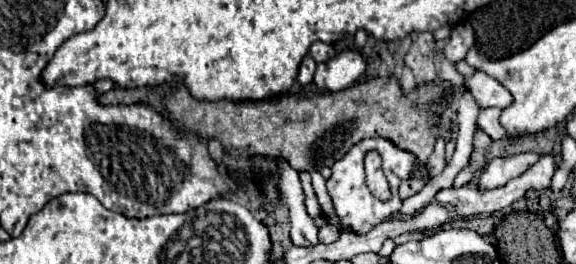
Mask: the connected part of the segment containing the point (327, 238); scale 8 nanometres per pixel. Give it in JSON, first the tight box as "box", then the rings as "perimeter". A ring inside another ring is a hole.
{"box":[320,224,340,244],"perimeter":[[[324,224],[320,228],[320,242],[322,244],[332,244],[340,236],[340,230],[334,224]]]}

